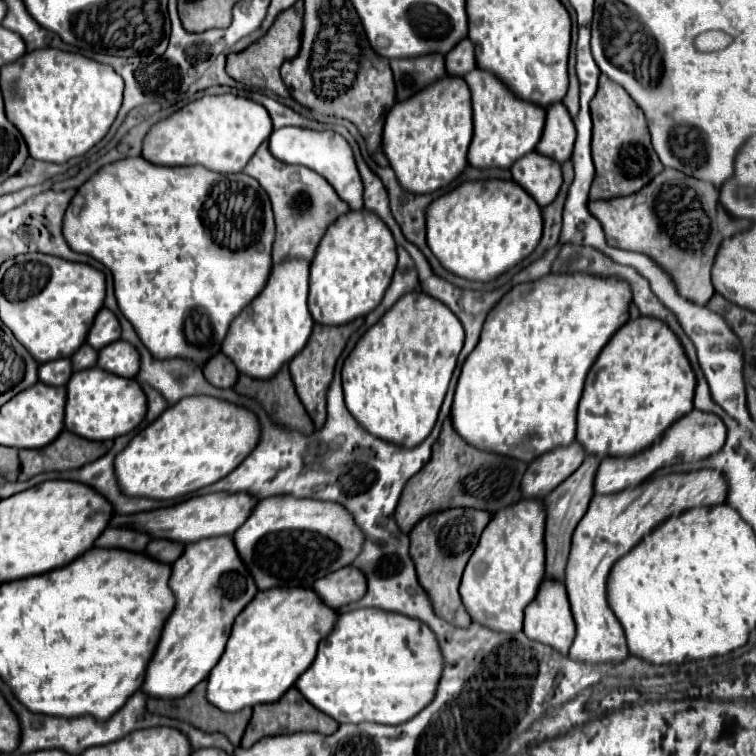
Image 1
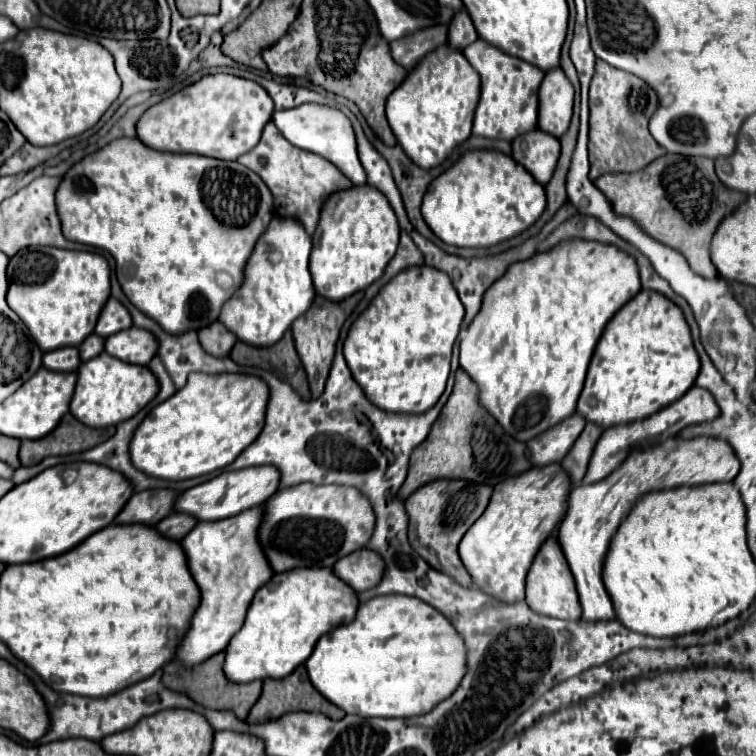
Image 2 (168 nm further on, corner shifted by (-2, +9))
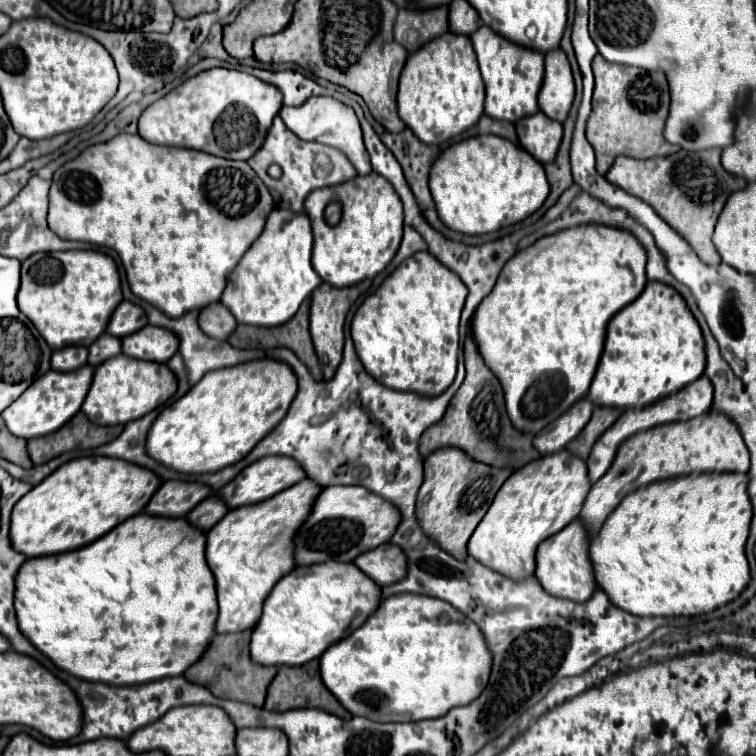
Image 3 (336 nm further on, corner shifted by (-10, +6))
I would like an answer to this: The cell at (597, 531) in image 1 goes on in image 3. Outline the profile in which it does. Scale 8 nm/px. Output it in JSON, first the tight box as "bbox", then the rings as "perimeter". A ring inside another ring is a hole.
{"bbox":[580,410,748,538],"perimeter":[[[708,410],[694,420],[660,424],[658,428],[638,432],[636,436],[630,436],[630,440],[624,440],[622,448],[616,452],[612,468],[608,468],[608,472],[592,486],[580,512],[580,520],[586,522],[590,538],[594,538],[620,500],[646,484],[692,472],[748,472],[748,468],[748,448],[728,416]]]}

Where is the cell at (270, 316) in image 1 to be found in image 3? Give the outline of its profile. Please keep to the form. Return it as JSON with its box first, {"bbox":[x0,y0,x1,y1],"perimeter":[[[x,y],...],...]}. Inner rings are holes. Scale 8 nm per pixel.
{"bbox":[222,210,322,326],"perimeter":[[[272,210],[256,244],[248,248],[240,264],[232,270],[232,276],[228,276],[228,288],[224,288],[222,304],[240,324],[280,326],[288,322],[300,308],[302,300],[322,282],[314,272],[310,258],[312,226],[308,216],[302,212]]]}

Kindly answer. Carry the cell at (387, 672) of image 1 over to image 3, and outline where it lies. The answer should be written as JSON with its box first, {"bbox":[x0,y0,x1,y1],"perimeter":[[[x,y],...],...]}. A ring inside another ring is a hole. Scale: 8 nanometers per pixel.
{"bbox":[320,594,492,722],"perimeter":[[[396,594],[382,600],[378,610],[356,632],[332,644],[320,658],[320,674],[326,688],[352,716],[364,716],[374,722],[440,718],[454,706],[470,704],[488,684],[490,668],[492,652],[480,628],[452,604],[422,594]]]}

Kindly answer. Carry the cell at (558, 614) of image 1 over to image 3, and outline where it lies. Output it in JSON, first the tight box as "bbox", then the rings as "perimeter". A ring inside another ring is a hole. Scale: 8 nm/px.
{"bbox":[536,518,596,602],"perimeter":[[[580,518],[572,520],[568,528],[560,530],[556,536],[550,536],[540,544],[536,550],[536,578],[544,586],[546,592],[568,598],[574,602],[586,602],[594,590],[596,584],[592,584],[592,572],[588,572],[588,542],[584,540],[584,528],[580,528]]]}

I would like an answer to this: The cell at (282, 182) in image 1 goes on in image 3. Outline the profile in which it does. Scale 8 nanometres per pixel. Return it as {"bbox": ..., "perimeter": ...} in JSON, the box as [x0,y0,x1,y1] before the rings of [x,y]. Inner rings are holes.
{"bbox":[248,116,356,212],"perimeter":[[[280,116],[274,118],[272,128],[268,130],[266,142],[262,144],[262,148],[248,160],[248,164],[252,166],[252,170],[260,176],[260,180],[264,180],[266,188],[270,190],[274,201],[274,206],[279,209],[294,210],[294,212],[304,212],[304,200],[306,196],[316,190],[316,188],[328,188],[328,186],[336,186],[342,184],[350,178],[356,176],[354,166],[350,164],[350,160],[344,156],[344,152],[326,146],[326,144],[318,144],[318,142],[304,142],[298,136],[294,136],[286,124],[282,122]],[[270,162],[278,164],[282,168],[282,178],[274,180],[268,176],[268,166]]]}

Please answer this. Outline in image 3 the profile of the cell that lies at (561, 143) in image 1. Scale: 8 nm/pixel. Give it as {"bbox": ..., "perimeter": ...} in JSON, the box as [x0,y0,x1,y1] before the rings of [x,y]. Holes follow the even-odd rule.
{"bbox":[538,48,574,122],"perimeter":[[[562,48],[548,52],[546,56],[546,74],[538,94],[540,110],[558,122],[564,122],[574,100],[574,78],[570,62]]]}

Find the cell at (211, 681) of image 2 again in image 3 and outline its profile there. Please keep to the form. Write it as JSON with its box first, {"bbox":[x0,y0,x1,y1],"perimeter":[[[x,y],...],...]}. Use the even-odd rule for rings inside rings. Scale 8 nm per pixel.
{"bbox":[184,628,278,706],"perimeter":[[[248,628],[248,632],[232,632],[232,636],[216,636],[210,648],[204,652],[204,656],[196,664],[192,664],[184,672],[184,676],[194,684],[206,686],[210,692],[214,692],[214,696],[248,702],[252,706],[262,706],[266,690],[272,678],[276,676],[278,666],[260,666],[254,660],[250,660],[250,636],[252,628]],[[222,664],[230,664],[230,668]]]}

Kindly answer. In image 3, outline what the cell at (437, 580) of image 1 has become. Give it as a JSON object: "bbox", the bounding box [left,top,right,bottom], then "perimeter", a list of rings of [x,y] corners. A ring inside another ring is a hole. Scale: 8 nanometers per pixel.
{"bbox":[416,448,512,558],"perimeter":[[[442,448],[426,456],[424,460],[424,484],[418,492],[416,516],[422,530],[438,542],[440,548],[450,552],[454,558],[466,558],[466,544],[490,508],[496,492],[504,480],[512,474],[512,468],[492,468],[480,464],[470,456],[464,456],[460,448]]]}

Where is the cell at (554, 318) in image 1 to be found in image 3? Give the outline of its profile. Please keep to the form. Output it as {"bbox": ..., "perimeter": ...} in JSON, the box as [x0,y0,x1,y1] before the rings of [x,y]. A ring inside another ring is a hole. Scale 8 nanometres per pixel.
{"bbox":[472,224,644,434],"perimeter":[[[582,224],[544,236],[516,252],[516,256],[504,264],[504,272],[500,272],[500,280],[496,288],[492,288],[492,296],[486,296],[474,312],[472,330],[484,362],[504,388],[506,410],[514,428],[536,434],[588,394],[602,354],[608,320],[636,300],[644,286],[644,246],[632,234],[606,224]]]}

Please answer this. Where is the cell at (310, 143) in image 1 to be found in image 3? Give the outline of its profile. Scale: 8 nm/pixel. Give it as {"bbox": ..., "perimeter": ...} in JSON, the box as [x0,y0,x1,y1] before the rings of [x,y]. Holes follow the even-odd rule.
{"bbox":[280,96,372,176],"perimeter":[[[312,96],[308,98],[300,108],[288,108],[282,106],[280,110],[280,118],[284,120],[284,124],[300,138],[300,140],[310,140],[310,142],[320,142],[320,144],[328,144],[334,146],[338,150],[342,150],[348,160],[354,164],[356,172],[360,176],[366,176],[372,168],[370,168],[370,156],[364,148],[364,140],[362,140],[362,128],[360,122],[354,114],[354,110],[346,104],[342,104],[340,100],[332,98],[332,96]]]}

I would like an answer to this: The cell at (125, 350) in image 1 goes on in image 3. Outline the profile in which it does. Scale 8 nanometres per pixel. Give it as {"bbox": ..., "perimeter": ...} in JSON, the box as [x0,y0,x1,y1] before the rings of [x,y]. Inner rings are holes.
{"bbox":[122,326,180,362],"perimeter":[[[144,326],[140,332],[122,338],[122,352],[130,358],[168,362],[180,346],[178,336],[160,326]]]}

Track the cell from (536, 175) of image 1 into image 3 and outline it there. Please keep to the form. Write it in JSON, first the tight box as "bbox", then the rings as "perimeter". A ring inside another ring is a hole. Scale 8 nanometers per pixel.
{"bbox":[516,112,562,164],"perimeter":[[[536,112],[536,116],[528,116],[528,120],[520,120],[516,124],[516,134],[520,146],[530,152],[542,164],[552,162],[558,152],[562,140],[562,124]]]}

